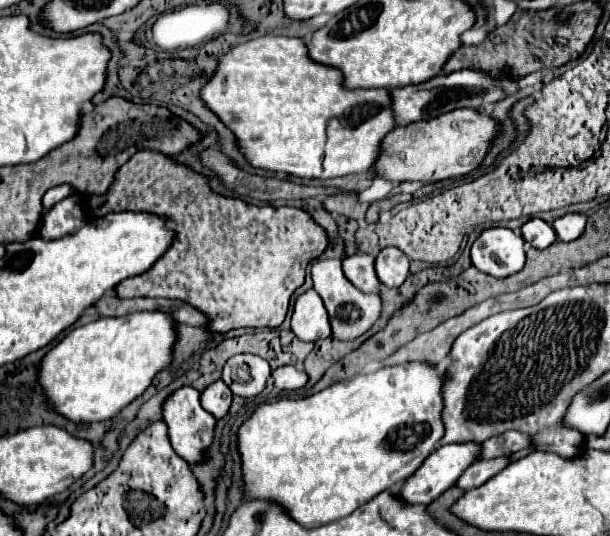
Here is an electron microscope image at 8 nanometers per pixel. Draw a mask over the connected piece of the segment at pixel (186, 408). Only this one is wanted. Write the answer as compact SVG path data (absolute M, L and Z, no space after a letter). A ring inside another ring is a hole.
M194 387L176 389L164 401L162 415L164 415L164 421L168 425L168 437L170 437L170 443L172 443L174 451L190 465L202 461L204 459L204 449L212 443L216 419L208 411L202 409L202 405L200 405L200 391L196 391Z

